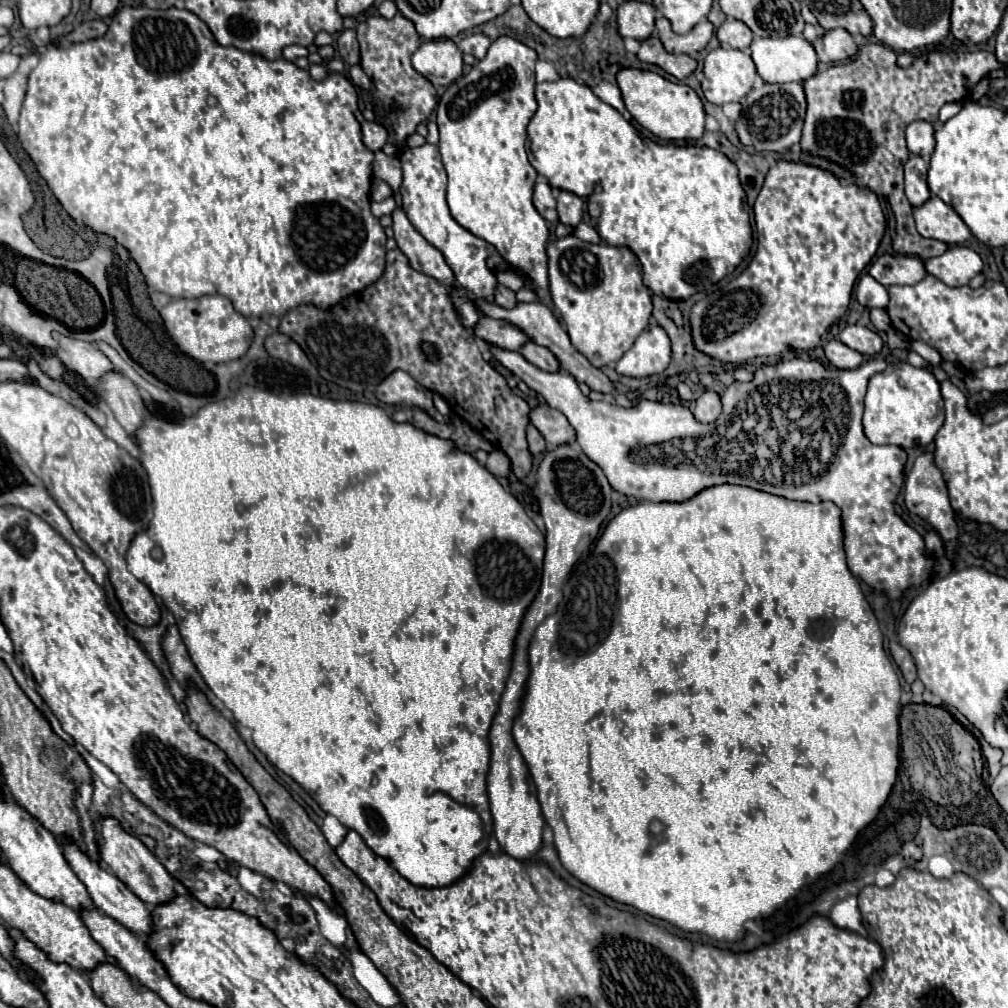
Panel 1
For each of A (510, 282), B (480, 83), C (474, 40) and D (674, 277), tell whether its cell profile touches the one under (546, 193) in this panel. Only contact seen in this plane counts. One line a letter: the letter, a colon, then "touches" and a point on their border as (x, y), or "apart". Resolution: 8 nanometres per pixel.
A: apart
B: touches (534, 204)
C: apart
D: touches (547, 182)

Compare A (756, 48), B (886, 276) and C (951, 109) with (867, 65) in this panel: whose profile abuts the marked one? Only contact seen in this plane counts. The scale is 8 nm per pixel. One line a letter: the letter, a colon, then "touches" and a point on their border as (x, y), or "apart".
A: touches (809, 77)
B: touches (910, 254)
C: touches (943, 105)

